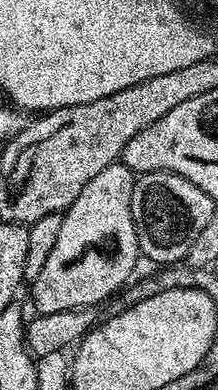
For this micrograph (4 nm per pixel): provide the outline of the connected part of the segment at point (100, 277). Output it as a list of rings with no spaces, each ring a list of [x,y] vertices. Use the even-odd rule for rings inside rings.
[[[118,161],[107,165],[103,173],[98,173],[92,181],[83,185],[83,193],[63,212],[63,225],[59,229],[59,238],[51,248],[39,277],[31,280],[33,303],[40,314],[57,313],[59,310],[79,310],[81,307],[96,308],[99,303],[112,300],[134,278],[139,252],[135,221],[131,217],[131,189],[135,172]]]

